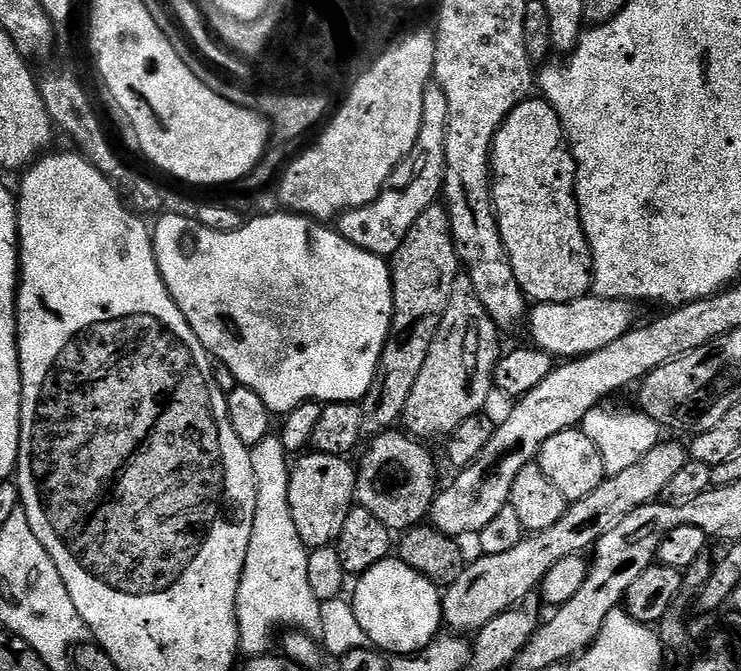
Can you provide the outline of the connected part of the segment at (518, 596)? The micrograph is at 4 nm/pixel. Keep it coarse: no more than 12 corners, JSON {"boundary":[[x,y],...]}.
{"boundary":[[661,439],[562,518],[477,555],[442,596],[443,623],[479,634],[562,558],[657,503],[689,449]]}

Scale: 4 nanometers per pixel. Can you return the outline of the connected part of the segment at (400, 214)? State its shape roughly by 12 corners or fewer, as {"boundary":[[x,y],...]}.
{"boundary":[[428,84],[422,130],[377,200],[339,217],[342,238],[392,257],[441,199],[446,94]]}

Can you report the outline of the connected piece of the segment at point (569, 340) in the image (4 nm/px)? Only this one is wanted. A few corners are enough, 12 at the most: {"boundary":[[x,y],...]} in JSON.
{"boundary":[[589,294],[536,304],[531,343],[553,358],[610,346],[633,305]]}

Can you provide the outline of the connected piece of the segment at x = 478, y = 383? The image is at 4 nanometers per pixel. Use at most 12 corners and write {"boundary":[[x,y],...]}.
{"boundary":[[470,278],[406,402],[413,437],[447,437],[494,396],[501,329]]}

